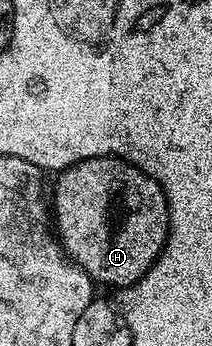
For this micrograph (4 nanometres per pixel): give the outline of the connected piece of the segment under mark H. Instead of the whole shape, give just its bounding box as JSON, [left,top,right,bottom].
[50,157,168,287]

